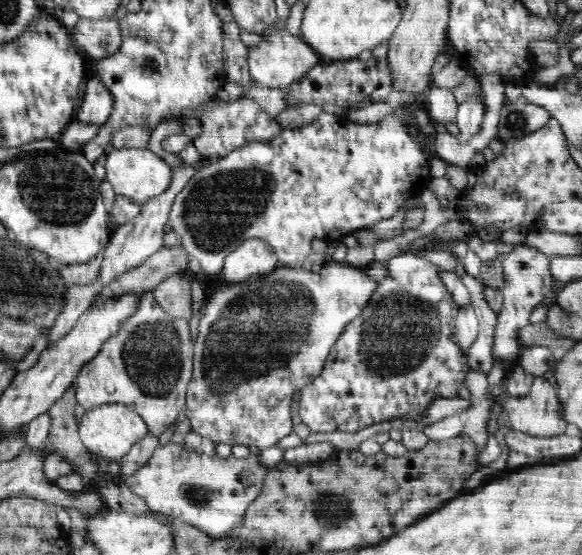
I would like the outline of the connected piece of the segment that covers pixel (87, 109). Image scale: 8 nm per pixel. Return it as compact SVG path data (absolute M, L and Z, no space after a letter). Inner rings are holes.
M93 77L85 84L85 96L76 108L76 120L83 124L102 125L111 114L113 97L101 80Z

